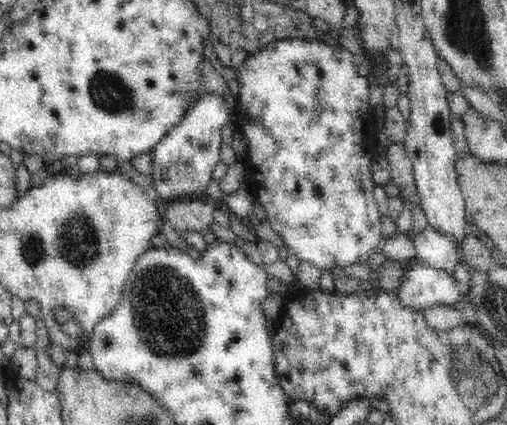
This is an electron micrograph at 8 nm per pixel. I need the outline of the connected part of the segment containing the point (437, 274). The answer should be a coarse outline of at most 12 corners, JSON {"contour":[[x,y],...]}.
{"contour":[[418,260],[396,290],[403,305],[423,311],[463,300],[453,274]]}

